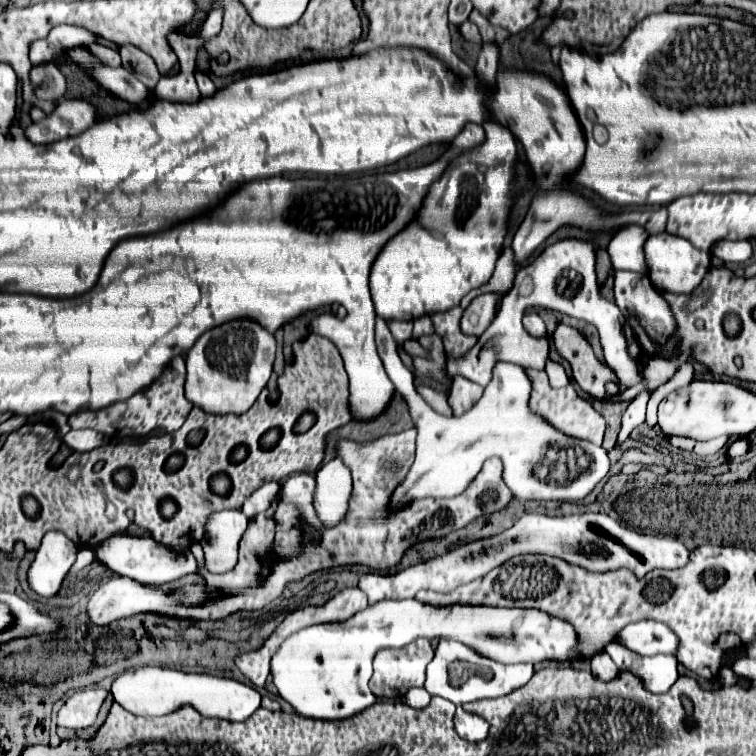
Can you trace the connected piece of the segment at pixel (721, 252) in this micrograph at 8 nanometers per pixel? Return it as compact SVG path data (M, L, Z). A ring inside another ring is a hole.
M748 240L722 241L713 248L712 254L724 263L744 263L753 254Z

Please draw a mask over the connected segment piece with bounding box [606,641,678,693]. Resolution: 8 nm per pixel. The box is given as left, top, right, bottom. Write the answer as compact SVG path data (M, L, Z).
M612 641L606 645L606 653L618 665L620 671L632 669L638 677L644 679L646 689L652 693L666 693L672 683L678 679L678 659L674 653L658 653L652 657L642 657L622 643Z

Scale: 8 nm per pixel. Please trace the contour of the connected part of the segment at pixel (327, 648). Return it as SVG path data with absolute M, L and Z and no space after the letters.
M402 599L402 601L378 601L368 605L366 609L358 611L348 621L340 623L320 623L300 629L292 633L284 645L278 647L270 661L270 675L272 681L296 713L312 719L346 719L352 717L366 707L376 703L376 695L370 691L368 681L372 677L372 657L378 649L386 647L404 647L420 637L426 639L454 639L464 641L464 645L472 645L478 653L492 657L500 663L538 663L544 659L566 661L574 657L576 651L576 633L574 629L560 619L550 619L546 613L538 609L502 609L502 607L472 607L472 605L454 605L454 607L436 607L424 605L416 599Z

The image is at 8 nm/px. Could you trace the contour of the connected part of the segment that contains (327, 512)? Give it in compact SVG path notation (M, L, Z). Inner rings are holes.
M340 457L322 465L316 473L314 507L320 521L330 527L338 525L348 511L348 499L352 493L350 469Z

